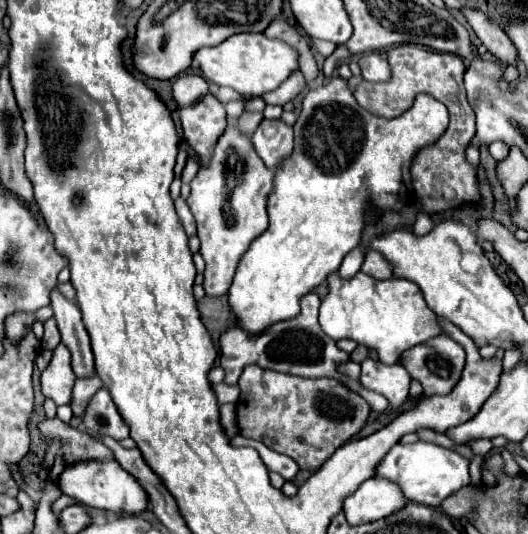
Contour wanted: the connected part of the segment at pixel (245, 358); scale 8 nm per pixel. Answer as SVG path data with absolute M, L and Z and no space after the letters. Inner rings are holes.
M309 292L305 296L301 296L301 312L291 318L291 320L283 320L277 322L273 326L269 326L267 330L259 332L259 334L247 334L247 330L243 330L239 324L229 326L221 336L219 336L219 364L225 370L225 384L237 384L241 372L245 366L249 364L257 364L261 368L269 368L269 370L277 370L277 372L285 372L285 374L293 374L293 376L303 376L303 378L319 378L319 376L333 376L341 382L345 382L351 390L355 390L357 394L361 394L369 406L373 408L373 412L381 414L385 412L385 408L389 406L387 398L369 390L363 390L357 380L345 378L343 374L337 372L337 366L341 362L349 360L349 354L341 352L335 346L335 340L329 338L319 322L317 322L317 314L319 314L319 296L315 292Z

